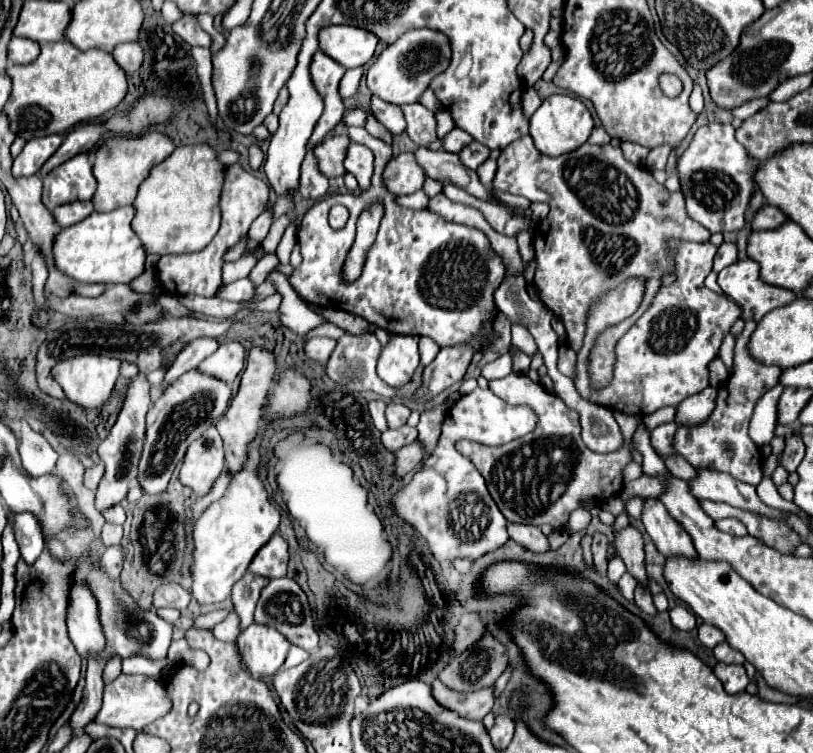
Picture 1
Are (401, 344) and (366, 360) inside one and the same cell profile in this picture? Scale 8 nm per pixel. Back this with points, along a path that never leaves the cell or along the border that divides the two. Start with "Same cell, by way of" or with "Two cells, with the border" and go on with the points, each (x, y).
Two cells, with the border (383, 346), (377, 362), (377, 374), (389, 388), (403, 388), (404, 385), (411, 382), (415, 372), (421, 367)

